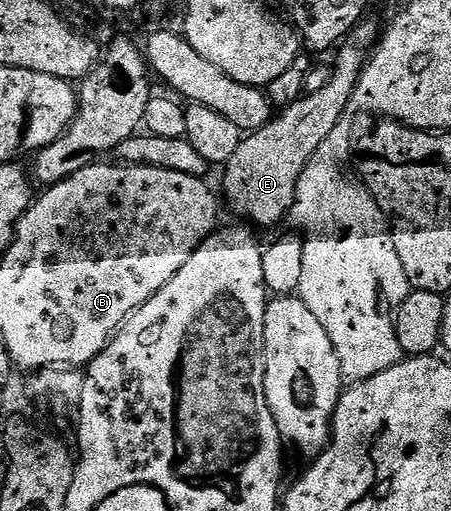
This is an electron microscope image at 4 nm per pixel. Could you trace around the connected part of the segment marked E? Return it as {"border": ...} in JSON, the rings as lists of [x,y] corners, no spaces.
{"border":[[[362,21],[353,28],[351,34],[340,44],[336,52],[337,63],[332,64],[333,72],[331,81],[319,93],[302,95],[296,99],[290,107],[284,108],[276,117],[269,120],[263,129],[246,134],[241,140],[239,149],[235,149],[231,161],[224,164],[225,171],[225,195],[229,198],[229,203],[242,215],[250,224],[258,223],[261,227],[273,227],[285,214],[292,212],[295,207],[295,189],[299,177],[303,173],[305,166],[311,161],[311,157],[322,147],[331,137],[331,133],[338,130],[341,114],[345,110],[350,110],[353,94],[357,88],[357,83],[361,79],[361,70],[365,68],[367,53],[372,52],[379,39],[379,27],[370,21]]]}

